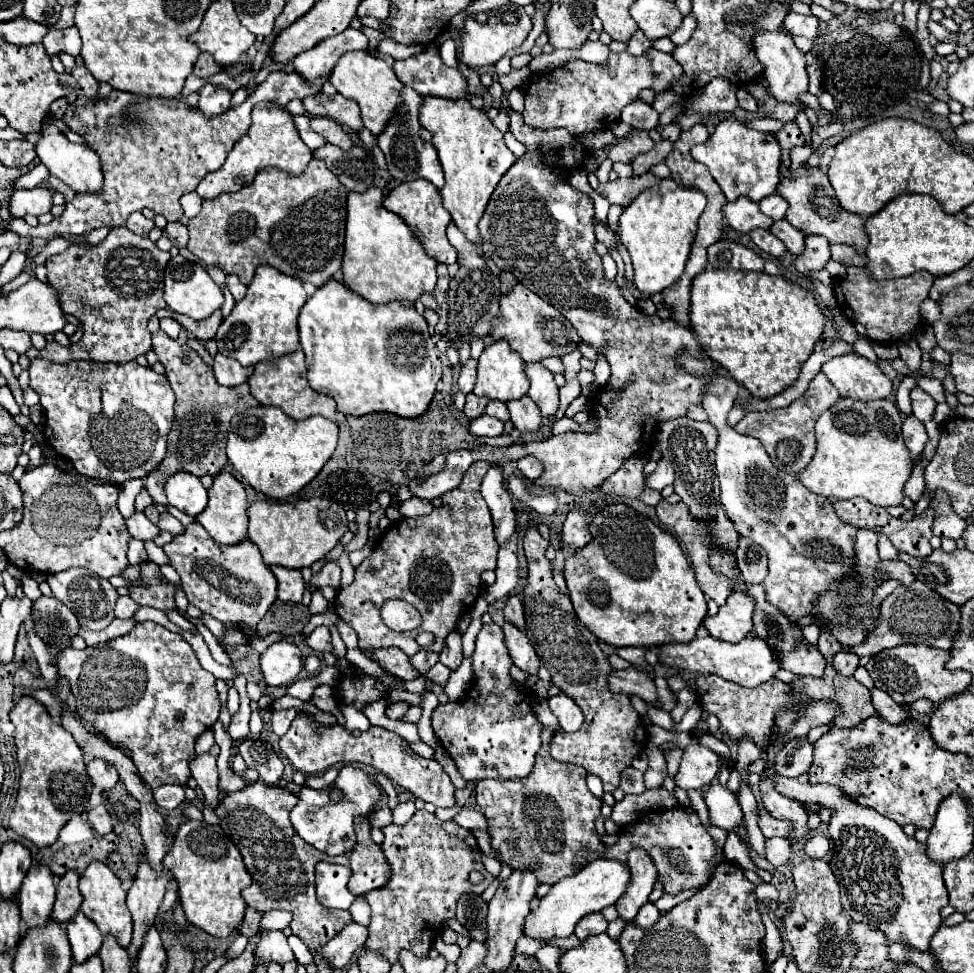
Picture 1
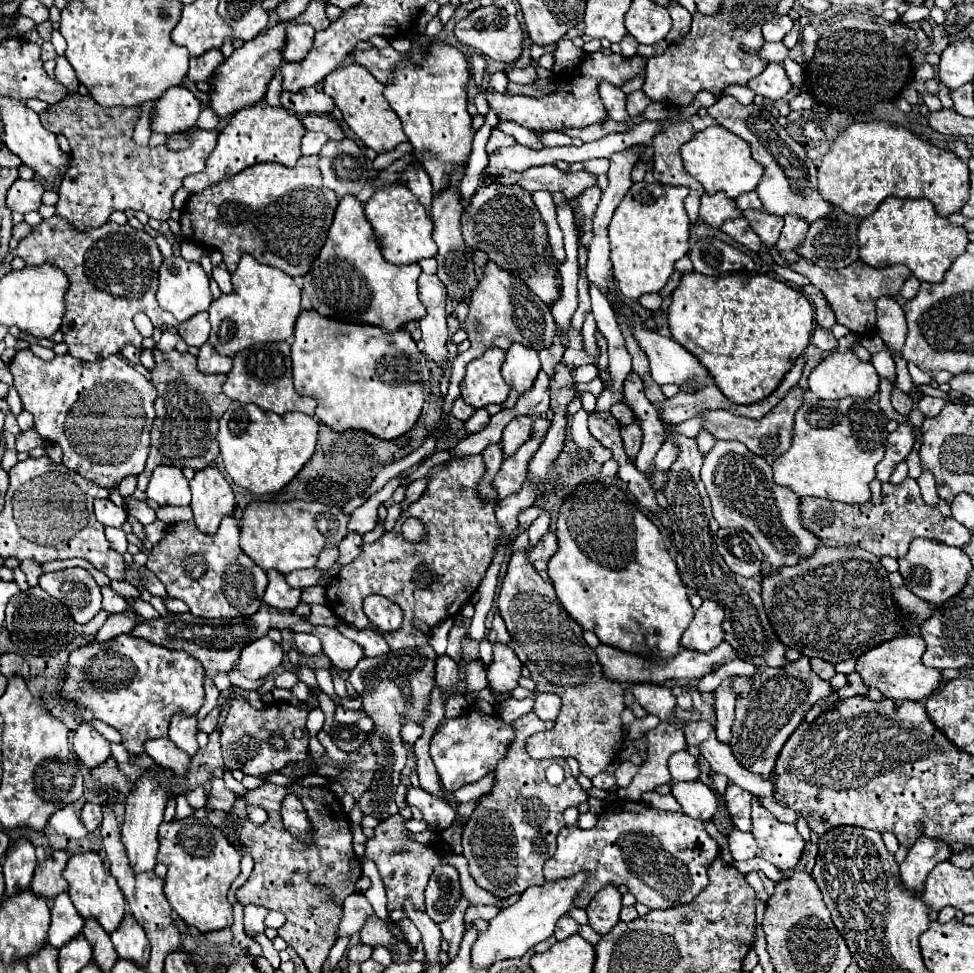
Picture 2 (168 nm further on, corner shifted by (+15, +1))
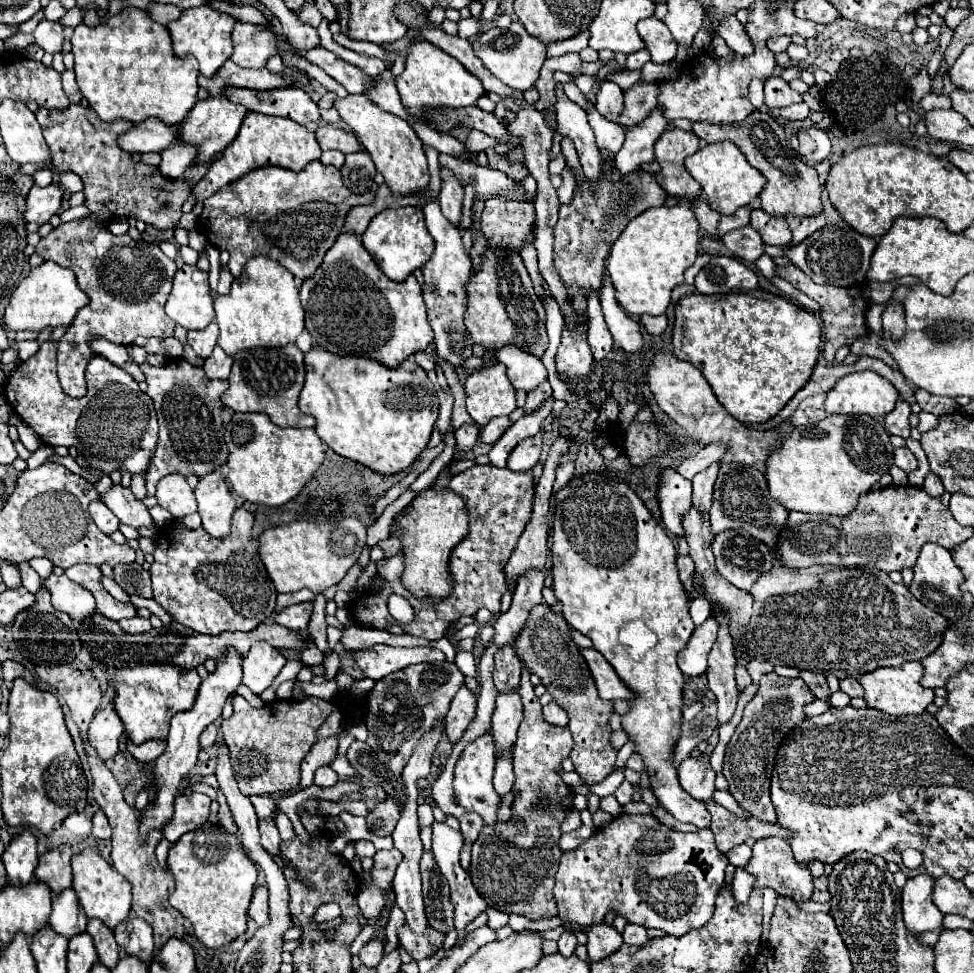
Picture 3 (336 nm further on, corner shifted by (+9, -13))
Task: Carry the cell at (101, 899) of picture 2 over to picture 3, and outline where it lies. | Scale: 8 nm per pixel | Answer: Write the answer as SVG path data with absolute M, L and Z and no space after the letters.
M87 847L81 853L73 855L71 869L73 869L73 889L89 919L97 917L111 929L115 929L119 921L127 919L127 915L131 911L131 883L127 883L127 879L123 879L123 875L119 875L101 857L97 847Z

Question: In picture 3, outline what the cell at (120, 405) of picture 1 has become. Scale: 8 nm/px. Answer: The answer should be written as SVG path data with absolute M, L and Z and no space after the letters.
M45 341L41 349L21 363L7 381L5 397L15 413L41 437L47 445L77 447L97 471L111 473L127 469L131 475L145 473L157 443L157 415L151 399L143 393L137 381L95 355L87 365L87 395L71 399L63 393L57 375L57 341Z

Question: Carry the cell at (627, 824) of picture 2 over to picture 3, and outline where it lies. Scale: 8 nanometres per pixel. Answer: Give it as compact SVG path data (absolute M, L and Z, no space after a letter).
M617 815L607 827L597 829L577 849L561 855L553 889L559 919L589 927L603 923L605 915L615 911L615 915L625 917L627 923L663 929L665 933L679 937L691 929L703 927L711 919L715 897L723 887L727 863L725 855L715 847L709 829L679 833L659 823L653 815Z

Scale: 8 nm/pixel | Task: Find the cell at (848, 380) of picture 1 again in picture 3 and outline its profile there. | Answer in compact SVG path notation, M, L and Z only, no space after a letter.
M875 371L851 373L827 393L827 413L865 413L871 417L887 415L899 399L897 389Z

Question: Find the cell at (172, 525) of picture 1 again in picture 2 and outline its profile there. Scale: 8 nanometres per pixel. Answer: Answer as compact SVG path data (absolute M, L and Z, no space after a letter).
M125 497L125 511L129 515L133 515L143 525L149 525L157 519L155 511L145 501L139 501L139 499L133 499L133 497Z

